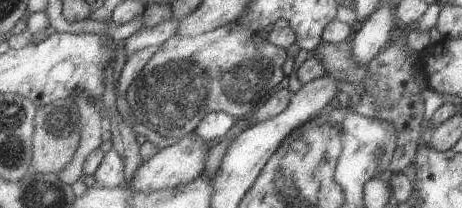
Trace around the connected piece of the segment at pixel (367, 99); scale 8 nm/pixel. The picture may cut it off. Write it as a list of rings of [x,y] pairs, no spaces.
[[[403,30],[390,39],[388,45],[368,63],[367,73],[361,81],[341,82],[337,85],[337,89],[349,97],[348,107],[351,111],[367,119],[393,125],[396,141],[395,153],[389,159],[389,165],[386,168],[392,174],[402,172],[409,166],[417,150],[417,143],[423,129],[421,124],[423,102],[413,77],[413,69],[418,65],[418,61],[413,61],[408,54],[411,49],[405,41],[406,34],[407,31]]]

